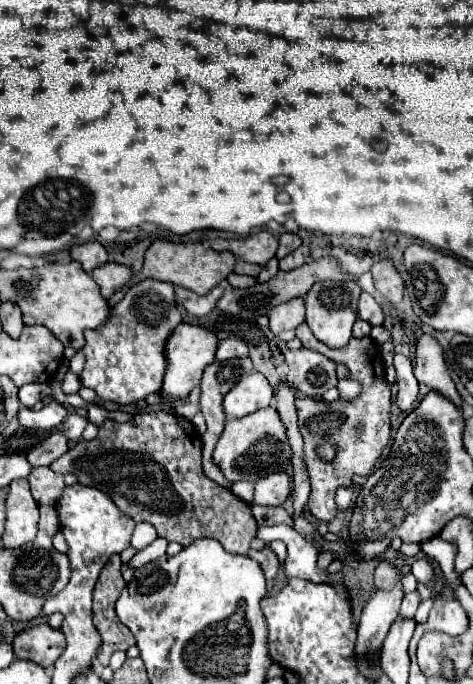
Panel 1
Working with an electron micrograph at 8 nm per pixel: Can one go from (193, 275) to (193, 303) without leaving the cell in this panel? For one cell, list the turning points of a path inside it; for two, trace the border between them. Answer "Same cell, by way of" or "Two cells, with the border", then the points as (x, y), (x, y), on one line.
Two cells, with the border (176, 287), (188, 288), (197, 294), (206, 296), (215, 286), (223, 283)

